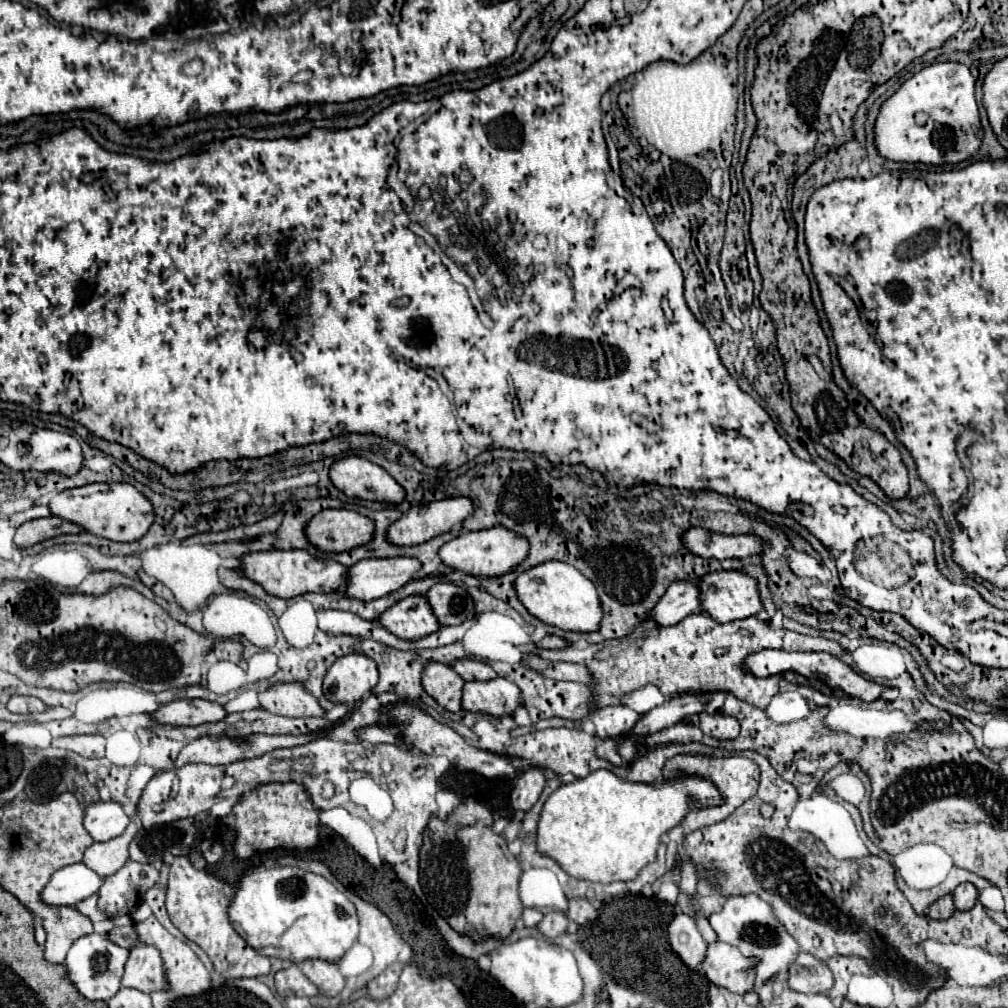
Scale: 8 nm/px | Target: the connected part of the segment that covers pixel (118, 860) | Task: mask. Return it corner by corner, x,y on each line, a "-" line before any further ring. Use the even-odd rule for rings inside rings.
136,819
130,821
130,825
126,827
126,831
106,843
94,843
86,849
82,863
88,865
90,869
94,869
98,875
106,877
116,873
128,859
128,845
132,843
132,839
136,837
136,833
140,831

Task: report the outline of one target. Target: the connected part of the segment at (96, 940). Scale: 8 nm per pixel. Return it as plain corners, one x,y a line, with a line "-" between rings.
102,931
102,933
92,933
92,935
86,935
86,937
80,937
72,949
68,951
68,957
64,961
64,969
66,969
66,975
68,979
72,981
72,985
86,997
86,999
102,999
102,1001
108,1001
112,999
118,989
122,987
122,975
124,975
124,965
128,961
128,949
112,943
108,939
108,933

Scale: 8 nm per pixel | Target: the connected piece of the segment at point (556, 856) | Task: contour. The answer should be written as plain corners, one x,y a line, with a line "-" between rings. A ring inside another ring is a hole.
608,769
592,771
586,779
576,779
572,783
560,785
544,803
538,821
536,833
536,849
540,855
552,857
570,877
594,881
594,883
612,883
612,881
630,881
656,859
656,849
660,837
676,827
686,811
688,799
694,799
696,805
708,807
722,803
720,791
702,777
684,777
676,781
668,781
662,785
644,785
644,783
628,783

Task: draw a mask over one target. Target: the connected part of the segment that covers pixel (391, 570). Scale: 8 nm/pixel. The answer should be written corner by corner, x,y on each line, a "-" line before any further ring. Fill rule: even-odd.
412,557
364,559
348,569
344,595
360,601
380,599
412,581
418,569
422,569
422,565

